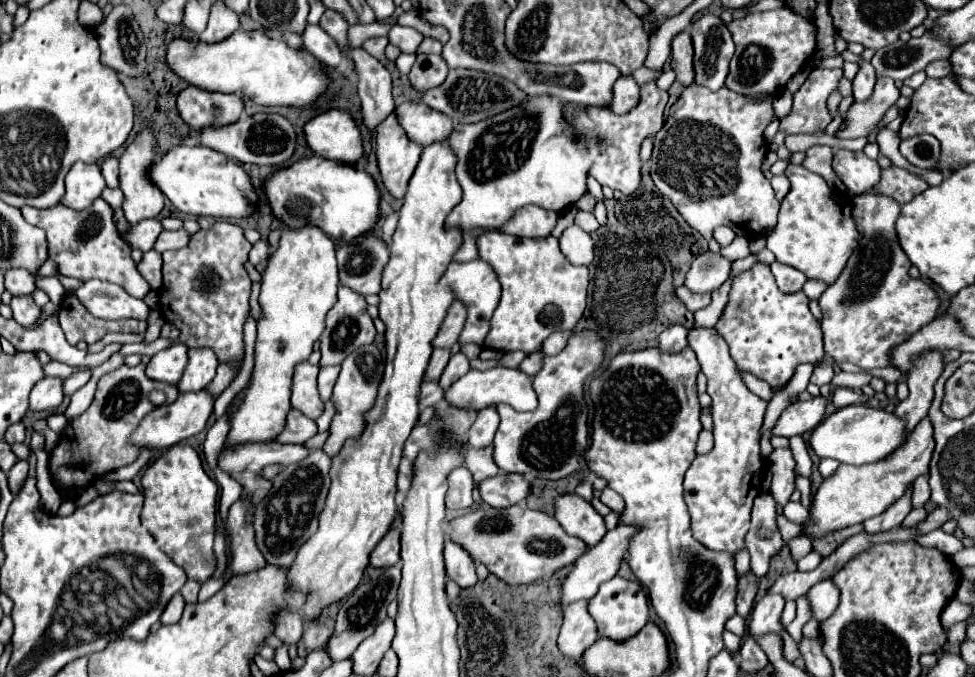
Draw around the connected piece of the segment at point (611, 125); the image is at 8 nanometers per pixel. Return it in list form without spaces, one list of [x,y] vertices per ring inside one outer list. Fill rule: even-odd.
[[[654,82],[640,86],[640,104],[624,114],[616,116],[608,108],[578,108],[574,104],[568,104],[564,108],[566,120],[576,128],[576,132],[584,136],[594,136],[600,128],[600,136],[604,138],[604,152],[600,154],[600,160],[594,160],[590,174],[600,180],[602,186],[610,186],[612,190],[620,190],[624,196],[630,196],[642,180],[642,160],[640,160],[640,144],[646,138],[646,134],[656,134],[664,124],[664,106],[668,102],[668,92],[660,92]]]

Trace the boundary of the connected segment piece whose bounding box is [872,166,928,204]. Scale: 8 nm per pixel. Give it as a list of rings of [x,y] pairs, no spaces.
[[[888,168],[882,172],[882,180],[878,182],[878,186],[872,192],[884,192],[886,196],[896,198],[900,204],[910,202],[916,194],[924,192],[928,188],[928,184],[924,180],[920,180],[918,176],[902,170],[902,168]]]

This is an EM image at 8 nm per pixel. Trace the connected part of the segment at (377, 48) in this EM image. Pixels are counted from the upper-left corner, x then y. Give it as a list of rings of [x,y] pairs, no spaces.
[[[370,38],[370,40],[366,40],[366,42],[362,44],[362,48],[364,48],[368,54],[372,54],[376,60],[380,60],[384,66],[388,66],[390,60],[384,56],[386,44],[388,44],[388,38]]]

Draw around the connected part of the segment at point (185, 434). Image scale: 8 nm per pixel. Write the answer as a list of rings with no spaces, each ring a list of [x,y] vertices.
[[[200,390],[200,392],[180,392],[176,402],[166,404],[156,408],[154,412],[150,412],[140,426],[134,430],[132,434],[132,442],[140,444],[140,446],[150,446],[154,450],[162,450],[168,446],[174,446],[190,436],[196,436],[198,432],[202,432],[206,428],[206,422],[210,418],[210,414],[214,412],[214,402],[216,396],[212,396],[208,390]]]

